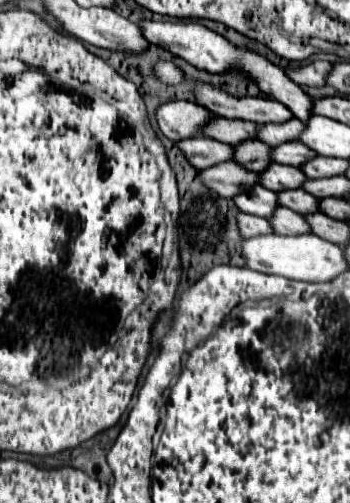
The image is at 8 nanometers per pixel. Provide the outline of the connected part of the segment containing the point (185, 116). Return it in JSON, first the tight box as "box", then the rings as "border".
{"box":[157,101,211,141],"border":[[[167,101],[157,109],[157,125],[161,133],[171,141],[181,141],[199,135],[199,125],[209,121],[211,113],[193,105],[191,101]]]}

